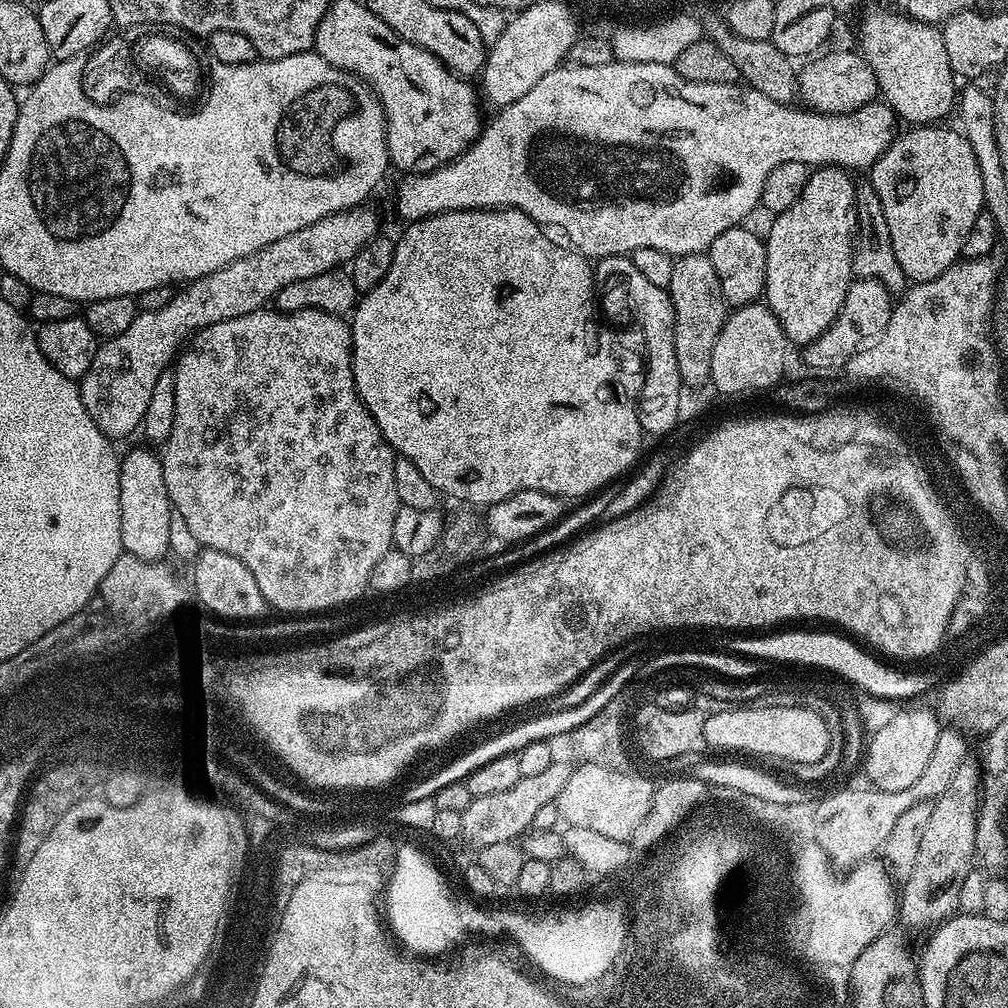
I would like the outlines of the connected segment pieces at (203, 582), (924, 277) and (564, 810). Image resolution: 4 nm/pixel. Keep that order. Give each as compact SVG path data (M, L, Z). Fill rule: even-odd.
M201 547L196 554L192 568L191 587L194 596L205 604L213 617L223 618L228 622L256 622L269 611L270 605L258 590L258 582L254 582L254 574L246 570L243 562L238 562L234 554L222 554L222 550Z
M912 126L907 129L909 132L901 131L887 150L876 159L876 163L870 169L870 175L872 175L870 185L874 194L877 195L878 202L881 203L886 224L889 226L893 254L905 272L907 279L918 284L938 278L951 264L955 264L961 259L964 243L966 242L966 234L970 234L970 229L974 226L974 218L978 218L978 214L985 211L982 173L978 171L978 161L974 159L974 150L970 150L970 142L964 137L963 132L955 127L952 127L953 129L940 127L944 126Z
M582 768L570 782L562 786L561 794L554 801L555 811L561 821L570 827L583 828L592 836L605 835L612 840L628 842L634 822L640 820L642 809L653 800L653 791L640 780L624 780L618 773L599 768Z

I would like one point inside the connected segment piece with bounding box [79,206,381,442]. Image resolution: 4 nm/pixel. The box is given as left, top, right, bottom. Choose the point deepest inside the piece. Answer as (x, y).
(116, 390)

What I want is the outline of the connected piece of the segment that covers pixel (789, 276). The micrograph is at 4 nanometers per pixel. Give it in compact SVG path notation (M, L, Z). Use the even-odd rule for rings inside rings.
M820 166L809 175L806 182L806 190L802 190L798 202L794 202L794 206L790 206L790 210L779 213L775 217L776 220L768 228L768 236L766 232L766 282L764 283L763 299L766 301L769 310L774 314L774 318L778 318L778 322L784 331L785 341L789 345L797 344L803 346L814 342L821 334L830 326L830 322L834 322L834 318L838 314L838 310L842 310L842 302L846 302L846 294L848 287L853 282L854 275L852 273L852 249L854 247L854 237L858 231L858 211L857 211L857 181L852 181L847 171L835 166Z

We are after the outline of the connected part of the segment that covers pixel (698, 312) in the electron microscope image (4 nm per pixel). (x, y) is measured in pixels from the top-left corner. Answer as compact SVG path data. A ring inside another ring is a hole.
M703 252L677 256L674 259L674 271L670 277L668 297L674 306L674 354L678 354L678 374L680 383L685 388L703 388L712 379L712 359L714 358L714 342L718 342L718 334L724 325L724 317L730 308L724 302L722 286L718 286L718 274L710 258Z

